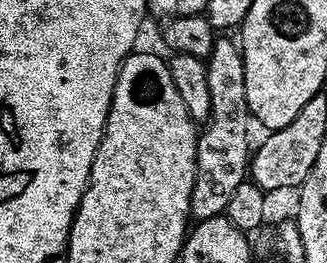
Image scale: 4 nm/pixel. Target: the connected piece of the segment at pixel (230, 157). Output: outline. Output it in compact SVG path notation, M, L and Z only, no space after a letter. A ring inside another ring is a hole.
M222 34L215 39L212 54L205 59L212 110L210 119L204 124L206 132L197 133L194 149L196 178L192 186L192 202L188 209L195 221L207 220L225 213L236 186L240 186L240 182L247 179L252 159L252 117L248 106L248 90L244 87L244 58L239 41L229 40L226 36L229 35Z

